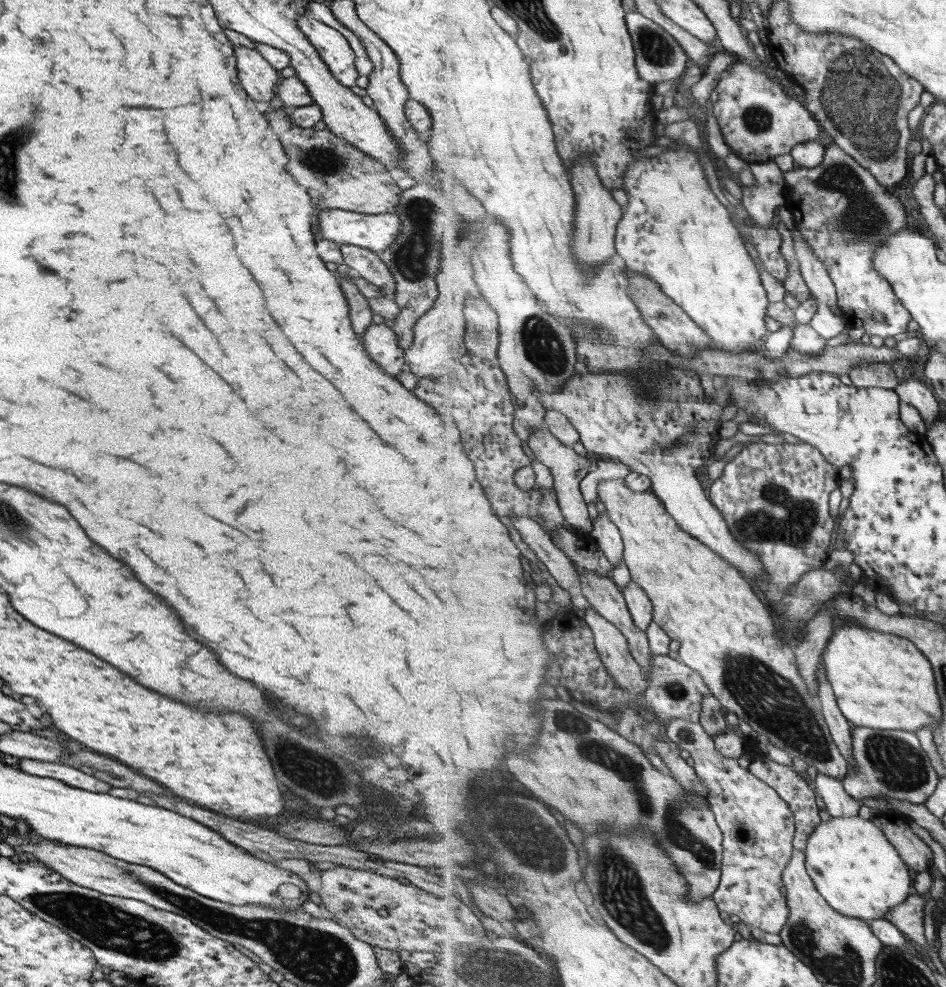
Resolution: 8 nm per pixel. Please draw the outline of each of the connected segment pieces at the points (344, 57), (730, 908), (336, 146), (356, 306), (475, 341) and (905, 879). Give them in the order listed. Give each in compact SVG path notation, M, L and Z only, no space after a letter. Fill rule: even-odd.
M299 13L295 24L335 81L351 89L359 74L355 71L354 54L346 38L334 28L315 20L309 13Z
M674 718L668 725L668 738L677 743L685 755L694 761L693 767L698 772L700 781L708 788L708 803L718 818L724 841L724 859L722 882L712 896L720 910L735 914L743 923L750 924L771 934L781 934L783 927L790 920L790 906L785 893L784 872L795 852L794 838L797 821L791 806L770 784L763 782L750 768L743 768L736 758L723 756L716 747L714 737L699 722L689 722Z
M281 107L266 116L271 130L281 142L287 162L284 169L299 187L305 187L314 209L335 208L365 214L393 213L401 189L389 177L389 171L378 161L347 144L327 128L298 127L291 122L288 108Z
M341 263L337 265L334 273L338 274L338 283L348 304L351 328L357 338L361 338L365 328L372 324L372 308L368 305L367 299L357 290L355 283L346 277L352 275L353 277L357 277L357 274L352 269Z
M468 296L464 311L469 352L487 360L497 359L500 347L497 312L481 296Z
M837 816L817 825L810 836L807 848L806 865L819 892L830 902L835 910L851 918L866 921L885 919L886 914L906 902L914 892L910 866L895 848L888 836L872 819L859 816Z

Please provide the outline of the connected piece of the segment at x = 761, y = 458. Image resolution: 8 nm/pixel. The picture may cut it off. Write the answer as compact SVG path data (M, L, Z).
M800 440L796 444L786 441L778 444L751 443L726 464L722 475L711 484L709 497L728 520L731 534L737 542L755 552L768 569L768 576L754 576L753 581L771 606L789 602L792 589L802 576L823 568L829 558L833 534L836 534L829 498L840 481L839 467L831 464L818 448Z

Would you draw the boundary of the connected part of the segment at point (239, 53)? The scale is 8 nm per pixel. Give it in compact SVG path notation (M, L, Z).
M234 46L237 79L243 90L259 106L263 107L273 97L273 86L277 84L277 72L255 49Z

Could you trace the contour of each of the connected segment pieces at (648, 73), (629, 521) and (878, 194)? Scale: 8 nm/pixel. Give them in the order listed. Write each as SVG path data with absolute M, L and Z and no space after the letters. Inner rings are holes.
M639 10L627 13L627 23L634 40L636 66L643 80L654 85L659 82L673 82L677 78L682 79L692 61L679 41L667 32L667 29Z
M615 478L611 481L604 480L601 482L598 488L598 496L601 503L605 506L606 512L609 513L613 524L615 524L621 532L625 546L624 560L625 564L627 564L627 568L631 571L632 580L639 584L641 590L647 592L649 600L653 602L654 621L658 622L670 634L673 640L677 640L681 644L681 658L685 656L685 660L683 660L682 663L698 671L706 681L707 686L712 690L712 694L719 698L722 705L727 710L733 712L738 718L748 723L758 734L766 736L767 740L772 745L781 748L788 753L790 757L800 758L807 762L809 766L814 766L818 773L826 774L827 776L844 781L849 774L850 764L843 756L839 745L833 740L830 726L824 716L822 700L810 691L801 673L797 672L797 655L795 654L795 650L793 651L792 647L781 638L781 634L779 634L779 630L777 630L777 626L775 626L773 614L769 612L769 608L767 608L768 605L755 593L750 580L742 575L739 569L733 567L731 563L719 556L718 553L715 553L715 550L707 547L702 541L697 540L697 538L691 536L690 533L681 529L678 520L675 520L675 517L671 516L664 502L659 499L655 493L631 490L626 485L625 479Z
M827 140L826 158L815 168L799 167L785 174L785 181L790 190L788 206L794 214L798 230L802 232L805 242L810 245L818 259L827 267L836 289L838 290L838 306L844 322L849 328L863 328L870 336L882 339L907 333L907 326L913 318L902 300L894 292L894 286L876 270L874 253L882 248L886 238L909 226L906 206L902 200L891 194L888 188L879 184L876 176L865 168L854 156L845 152L837 143ZM881 312L885 321L877 322L873 316Z

